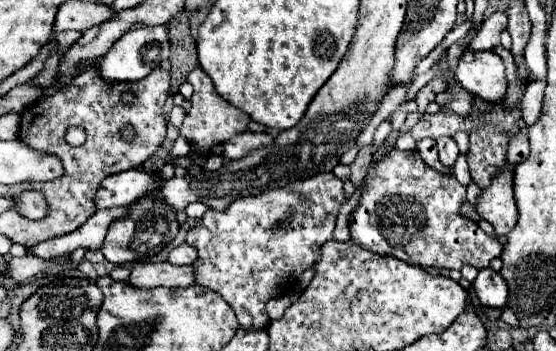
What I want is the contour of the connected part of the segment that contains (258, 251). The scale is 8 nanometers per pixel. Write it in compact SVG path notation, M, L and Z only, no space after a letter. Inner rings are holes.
M321 173L273 191L265 191L257 197L237 199L229 205L227 211L207 209L199 225L187 233L187 243L199 253L199 259L195 263L197 283L219 293L233 307L241 327L263 329L269 323L265 311L267 301L285 293L307 267L321 259L319 249L333 239L335 217L343 201L343 181L337 179L333 173Z

